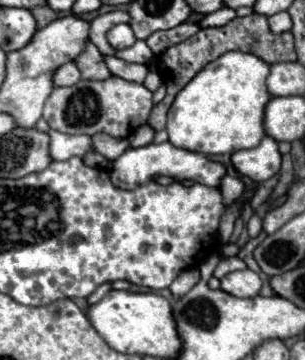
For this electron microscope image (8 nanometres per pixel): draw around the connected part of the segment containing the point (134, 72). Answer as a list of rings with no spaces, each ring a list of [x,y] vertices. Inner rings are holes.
[[[105,56],[105,64],[113,76],[119,76],[119,78],[123,78],[127,82],[135,82],[135,84],[143,84],[145,76],[149,72],[149,68],[143,64],[129,64],[115,56]]]

